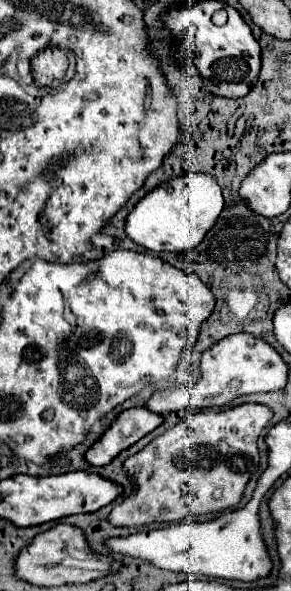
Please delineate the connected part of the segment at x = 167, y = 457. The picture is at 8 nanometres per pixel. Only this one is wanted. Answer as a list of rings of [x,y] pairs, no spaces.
[[[245,403],[241,407],[233,407],[229,411],[199,411],[185,419],[181,419],[175,427],[167,429],[163,435],[155,437],[147,447],[139,453],[131,455],[123,469],[131,479],[135,493],[131,501],[121,501],[113,507],[107,521],[115,527],[139,527],[149,523],[173,523],[183,521],[189,515],[205,515],[229,509],[239,503],[243,489],[251,475],[257,471],[259,453],[257,453],[257,439],[263,427],[273,417],[273,411],[265,405]]]

